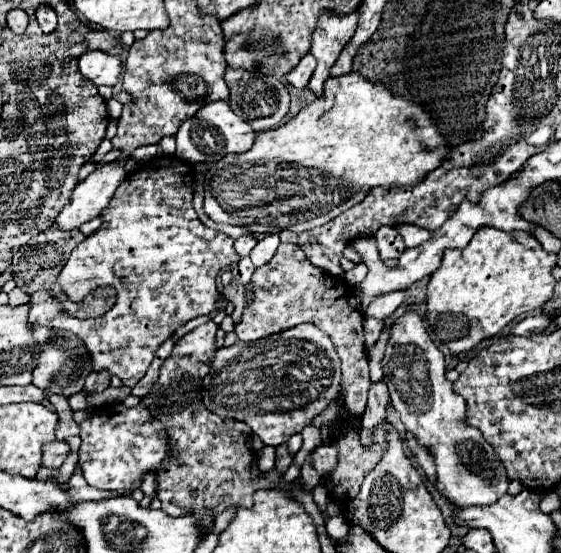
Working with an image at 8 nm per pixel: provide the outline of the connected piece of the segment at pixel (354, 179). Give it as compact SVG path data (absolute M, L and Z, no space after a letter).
M358 73L330 77L324 83L324 95L298 115L276 129L260 131L250 151L226 155L206 171L204 211L216 223L242 225L252 233L272 233L276 227L278 231L294 229L312 221L322 225L356 205L372 187L416 185L446 157L446 141L418 103L390 95L388 87L372 85Z

